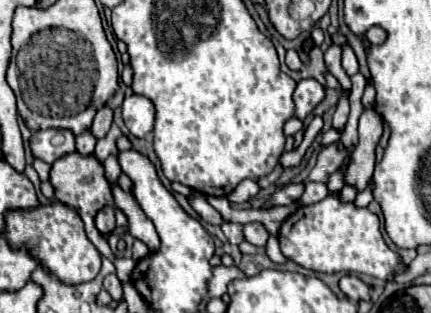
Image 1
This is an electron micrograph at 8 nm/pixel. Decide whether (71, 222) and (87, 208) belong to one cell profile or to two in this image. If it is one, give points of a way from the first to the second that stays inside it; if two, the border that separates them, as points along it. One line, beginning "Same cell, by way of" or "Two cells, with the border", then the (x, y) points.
Two cells, with the border (57, 198), (60, 199), (60, 202), (67, 203), (68, 206), (71, 206), (78, 212), (80, 218), (84, 221), (86, 234), (92, 241)

